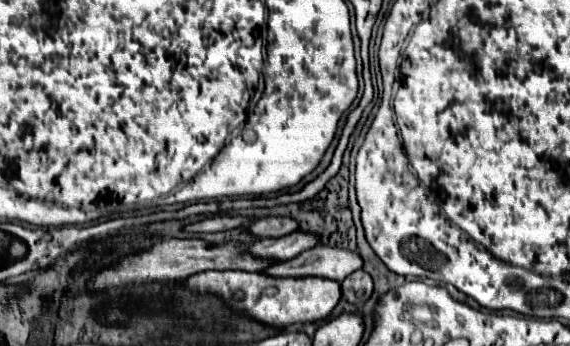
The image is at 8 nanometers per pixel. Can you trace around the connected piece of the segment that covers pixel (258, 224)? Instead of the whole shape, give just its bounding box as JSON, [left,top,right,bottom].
[249,216,299,238]

